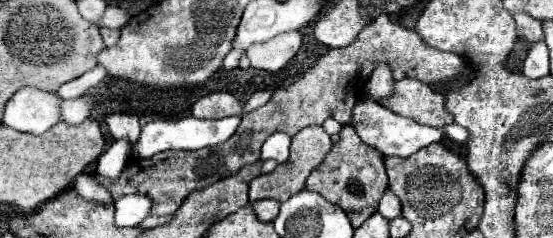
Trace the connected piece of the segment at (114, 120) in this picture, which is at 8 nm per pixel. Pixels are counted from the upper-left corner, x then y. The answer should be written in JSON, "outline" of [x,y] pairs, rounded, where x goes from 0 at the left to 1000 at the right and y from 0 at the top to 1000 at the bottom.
{"outline":[[[208,471],[190,487],[190,513],[204,563],[204,580],[226,580],[237,605],[251,580],[251,496],[244,479],[226,479],[226,471]]]}

